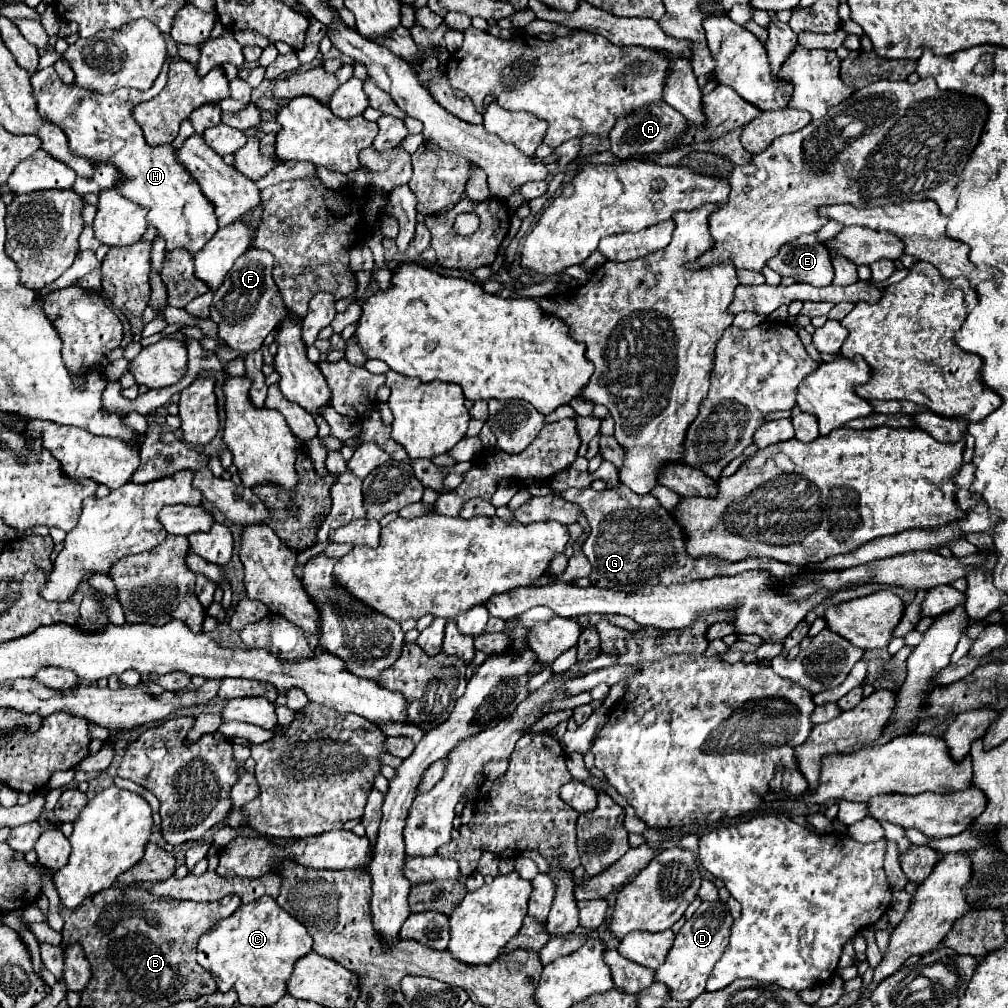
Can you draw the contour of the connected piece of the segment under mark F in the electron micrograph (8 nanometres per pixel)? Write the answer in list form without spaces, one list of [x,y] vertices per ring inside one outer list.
[[[250,248],[234,262],[220,288],[214,292],[210,318],[218,324],[218,336],[236,352],[248,354],[252,350],[258,350],[264,338],[286,316],[282,294],[278,292],[278,286],[272,278],[272,268],[274,268],[274,258],[270,252],[264,252],[260,248]]]

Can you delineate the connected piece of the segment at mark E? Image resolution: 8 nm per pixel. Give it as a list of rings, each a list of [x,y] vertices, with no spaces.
[[[816,234],[800,236],[778,250],[778,256],[768,260],[768,266],[780,276],[790,276],[796,282],[806,282],[812,286],[832,284],[834,270],[826,244],[816,238]]]

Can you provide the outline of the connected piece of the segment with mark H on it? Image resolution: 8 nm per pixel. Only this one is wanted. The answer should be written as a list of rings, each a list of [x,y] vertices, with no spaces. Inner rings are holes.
[[[166,59],[150,90],[122,88],[112,94],[96,94],[78,84],[64,84],[52,66],[34,72],[30,82],[38,100],[40,116],[64,130],[70,140],[72,154],[96,160],[96,164],[114,164],[128,178],[118,186],[118,192],[148,208],[148,222],[166,238],[166,250],[186,248],[190,254],[196,254],[218,232],[214,208],[202,194],[198,182],[186,172],[186,168],[178,166],[176,152],[170,148],[172,144],[148,146],[142,128],[132,116],[134,106],[158,96],[166,86],[170,62]]]

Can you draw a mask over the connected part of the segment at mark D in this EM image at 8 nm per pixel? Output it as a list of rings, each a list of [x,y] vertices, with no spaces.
[[[702,902],[700,908],[686,920],[686,924],[676,934],[674,946],[670,948],[666,962],[654,970],[654,982],[662,982],[668,986],[668,992],[674,1000],[688,1000],[692,1002],[704,992],[704,984],[720,960],[722,952],[728,946],[730,938],[732,916],[724,902]]]

